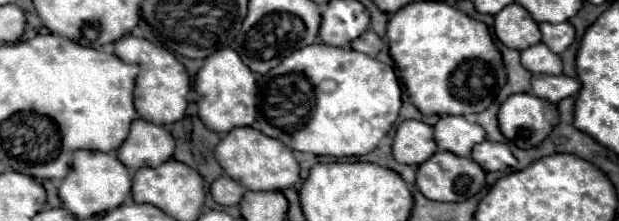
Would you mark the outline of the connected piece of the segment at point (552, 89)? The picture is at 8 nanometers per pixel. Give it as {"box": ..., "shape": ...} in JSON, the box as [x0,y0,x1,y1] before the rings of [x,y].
{"box":[531,75,581,103],"shape":[[[533,75],[531,79],[533,95],[539,99],[547,99],[551,103],[559,103],[565,97],[573,97],[579,93],[581,83],[567,75]]]}

